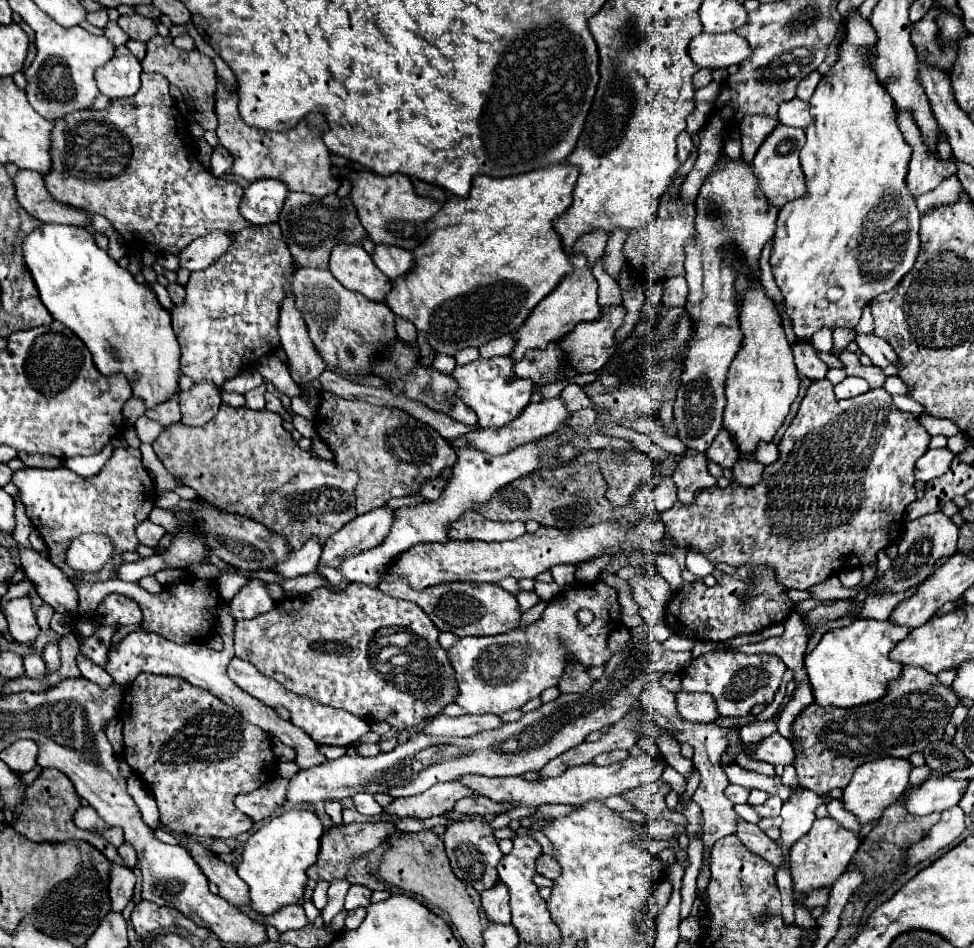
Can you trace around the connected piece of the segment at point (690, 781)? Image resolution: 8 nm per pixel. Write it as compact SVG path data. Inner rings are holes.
M697 770L694 771L694 773L687 778L687 784L686 784L686 790L683 793L683 798L681 798L681 800L678 803L678 806L676 807L676 811L682 813L682 806L680 806L682 804L683 801L689 799L690 797L692 797L692 795L694 794L695 790L698 788L699 783L700 783L700 774Z

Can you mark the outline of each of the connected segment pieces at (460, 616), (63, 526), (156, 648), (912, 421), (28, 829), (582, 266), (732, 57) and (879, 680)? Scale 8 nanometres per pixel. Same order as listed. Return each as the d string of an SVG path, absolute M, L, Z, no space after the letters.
M393 580L393 582L381 582L379 590L393 598L409 600L417 606L421 606L427 616L433 620L433 624L441 632L453 632L457 636L495 636L509 630L515 630L519 626L521 610L517 604L517 598L503 590L499 584L471 584L471 582L455 582L455 584L439 584L431 586L427 590L411 590L407 582Z
M115 448L99 474L91 478L83 478L67 466L59 466L21 468L13 472L11 482L19 488L19 498L25 506L25 514L33 522L35 530L43 536L51 554L51 562L59 566L67 578L77 578L77 572L65 560L69 544L83 532L95 532L111 538L116 555L99 572L87 573L82 578L88 576L92 581L114 579L116 574L114 569L110 569L110 564L118 567L124 562L119 554L135 552L139 544L135 538L135 528L147 520L155 500L155 484L143 468L141 452L137 448Z
M221 608L221 614L217 618L217 628L221 632L221 638L225 638L225 646L223 650L214 651L208 649L204 644L200 642L190 642L187 646L179 646L175 642L169 642L165 640L163 636L155 634L155 632L149 632L149 630L143 630L143 628L137 628L133 632L129 632L117 646L111 646L109 648L109 654L107 654L107 664L105 664L105 670L113 676L113 680L121 686L129 686L137 674L141 672L151 672L151 674L169 674L169 676L181 676L185 678L187 682L191 682L193 686L199 686L199 688L205 688L209 690L211 694L215 694L221 702L229 704L231 708L235 708L247 722L267 730L267 734L279 738L285 746L291 746L295 748L297 752L297 766L299 768L311 768L311 766L317 766L319 762L325 762L325 756L319 754L317 750L317 744L303 732L299 730L293 722L289 720L281 720L273 708L267 708L263 702L259 702L257 698L253 698L251 694L247 694L245 690L239 690L239 686L235 686L235 682L231 682L231 678L227 676L227 664L233 660L233 626L235 626L235 620L227 614L227 608Z
M823 378L823 380L815 380L801 406L799 406L799 412L797 416L793 418L791 426L787 428L781 444L779 444L779 452L781 452L781 458L767 466L765 468L765 474L763 474L763 482L759 482L757 486L753 488L747 488L747 486L739 486L739 484L729 484L727 488L705 488L701 490L697 496L695 496L695 502L691 506L687 504L681 504L681 502L675 502L673 508L669 508L667 512L661 514L661 520L665 524L665 530L667 530L667 536L673 538L673 542L677 546L685 544L689 546L691 550L699 550L705 554L707 560L711 562L725 562L729 566L771 566L775 572L777 572L777 578L779 582L785 586L785 588L795 588L795 590L807 590L819 582L823 582L825 578L829 578L831 574L837 574L841 572L843 568L851 568L851 566L863 566L863 564L869 564L869 562L875 562L877 560L877 552L881 552L883 548L887 548L887 542L893 544L893 540L897 540L901 536L901 530L903 530L903 512L905 508L917 500L917 490L915 490L915 462L929 450L929 432L919 424L919 420L909 414L909 412L901 412L895 408L893 400L891 400L891 394L883 388L875 388L875 390L869 390L861 396L855 396L855 398L849 398L849 400L837 400L835 394L833 394L833 384Z
M45 768L39 778L27 788L25 794L25 802L21 806L17 806L15 810L15 820L13 820L13 828L23 834L25 838L29 838L31 842L67 842L67 840L83 840L91 846L95 846L99 852L103 852L111 862L119 862L123 864L121 856L117 854L115 846L107 846L107 842L103 842L103 838L99 838L97 834L85 832L80 828L75 828L71 818L75 814L75 810L79 808L79 796L75 792L75 788L71 786L71 780L61 774L59 770L53 768Z
M573 254L571 256L573 272L567 274L559 286L535 306L535 310L529 314L529 318L523 322L523 326L513 334L515 346L511 350L511 358L519 362L527 350L545 350L549 342L561 340L565 334L569 334L579 322L591 322L601 318L601 308L597 304L597 280L593 278L589 270L589 262L583 254Z
M703 32L691 40L689 54L693 62L701 68L726 69L747 60L751 56L751 46L735 32L729 34Z
M857 618L849 626L829 630L817 648L805 658L805 668L815 702L821 706L853 708L881 700L891 680L901 676L903 664L893 662L889 652L909 634L907 626L891 626L887 620Z

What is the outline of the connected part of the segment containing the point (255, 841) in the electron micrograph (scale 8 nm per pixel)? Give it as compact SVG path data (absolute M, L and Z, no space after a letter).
M287 810L257 830L243 850L243 860L237 874L249 886L251 908L259 914L275 914L287 904L295 904L303 896L307 868L317 860L319 842L323 836L321 820L309 810Z

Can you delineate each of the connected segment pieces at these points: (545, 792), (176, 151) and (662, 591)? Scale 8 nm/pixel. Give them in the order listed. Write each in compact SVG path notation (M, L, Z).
M641 752L637 756L627 756L621 762L609 764L609 766L597 766L597 764L585 764L585 766L573 766L561 776L527 782L521 776L515 778L487 778L479 774L467 774L461 776L457 782L467 786L469 790L487 796L495 802L511 802L515 806L543 806L543 804L587 804L589 800L603 800L615 794L621 794L623 790L639 788L643 784L655 782L661 778L665 768L665 758L661 754L651 756L647 752Z
M141 74L141 88L131 98L111 100L107 108L75 110L55 122L51 130L51 170L43 176L47 192L57 202L105 216L117 234L139 252L179 254L183 246L213 230L239 232L251 226L239 214L243 188L237 182L217 180L195 158L191 132L169 96L163 74Z
M645 566L641 574L627 580L631 586L631 596L639 606L639 614L647 624L663 624L665 604L671 600L673 590L669 584L657 574L655 566Z

